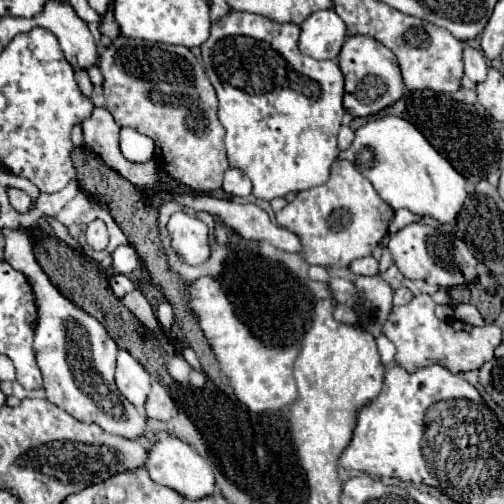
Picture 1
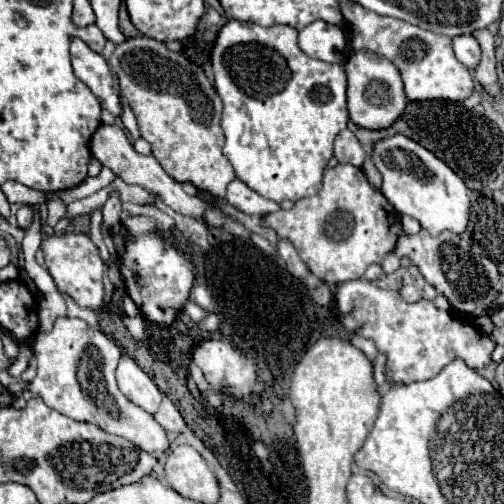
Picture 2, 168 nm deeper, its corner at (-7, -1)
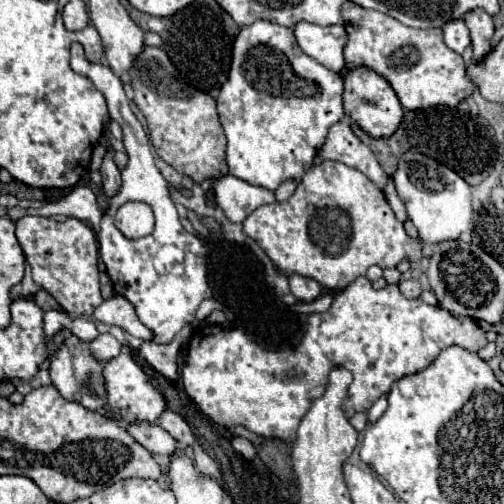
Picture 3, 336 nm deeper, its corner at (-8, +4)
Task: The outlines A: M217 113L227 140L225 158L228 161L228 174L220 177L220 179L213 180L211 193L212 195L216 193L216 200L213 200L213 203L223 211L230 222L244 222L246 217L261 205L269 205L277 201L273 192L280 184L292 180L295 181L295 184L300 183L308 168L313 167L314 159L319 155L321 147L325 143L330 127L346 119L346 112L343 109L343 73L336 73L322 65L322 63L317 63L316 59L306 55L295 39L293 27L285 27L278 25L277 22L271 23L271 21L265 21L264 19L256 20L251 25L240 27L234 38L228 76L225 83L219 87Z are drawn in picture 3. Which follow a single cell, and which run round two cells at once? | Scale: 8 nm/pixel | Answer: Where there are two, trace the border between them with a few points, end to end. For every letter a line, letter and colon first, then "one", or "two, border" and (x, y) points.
A: two, border (228, 174), (233, 174), (252, 184), (263, 186), (273, 191)

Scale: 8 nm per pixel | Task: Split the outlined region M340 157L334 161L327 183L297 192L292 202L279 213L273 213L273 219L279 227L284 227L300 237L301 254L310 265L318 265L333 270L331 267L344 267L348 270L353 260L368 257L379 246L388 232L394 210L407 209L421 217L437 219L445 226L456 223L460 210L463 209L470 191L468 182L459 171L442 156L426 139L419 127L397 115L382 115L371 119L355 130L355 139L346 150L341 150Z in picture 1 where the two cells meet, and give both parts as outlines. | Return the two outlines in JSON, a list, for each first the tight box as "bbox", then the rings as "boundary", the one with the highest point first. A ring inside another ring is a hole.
[{"bbox":[339,115,470,226],"boundary":[[[382,115],[375,119],[371,117],[368,123],[355,130],[352,144],[346,150],[341,150],[339,155],[342,160],[352,163],[352,166],[372,183],[378,195],[393,210],[407,209],[421,217],[431,217],[449,226],[450,221],[452,224],[456,223],[460,210],[470,196],[470,191],[466,192],[469,185],[465,177],[431,145],[419,127],[397,115]]]},{"bbox":[273,158,394,270],"boundary":[[[338,158],[332,165],[327,183],[297,192],[297,197],[292,202],[287,202],[282,211],[273,213],[273,219],[279,227],[284,227],[300,237],[304,259],[312,266],[321,265],[330,270],[333,270],[331,267],[344,267],[344,270],[348,270],[353,260],[371,256],[374,248],[380,245],[388,232],[392,217],[394,210],[382,200],[372,183],[352,163]]]}]

